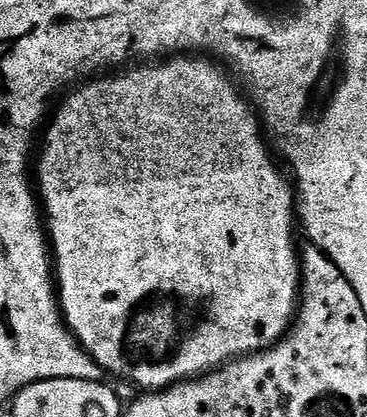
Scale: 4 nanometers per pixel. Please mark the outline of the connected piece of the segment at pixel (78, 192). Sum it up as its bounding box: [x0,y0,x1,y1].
[36,56,300,392]

